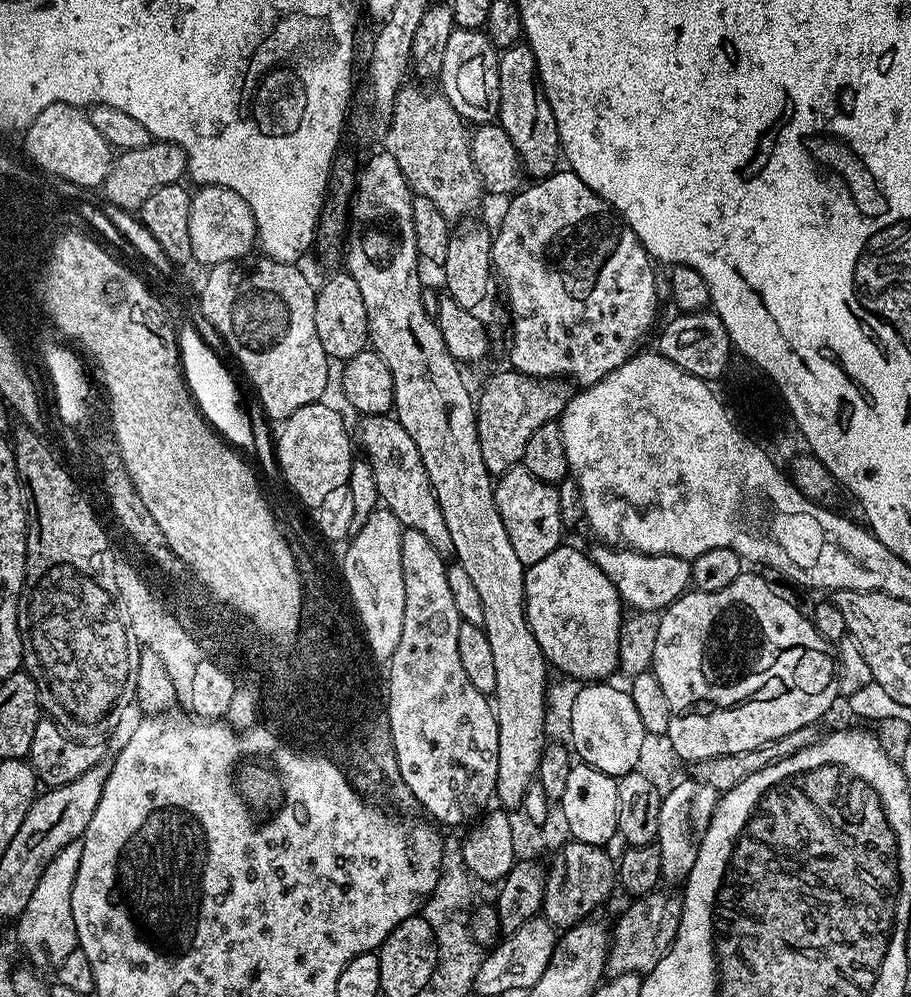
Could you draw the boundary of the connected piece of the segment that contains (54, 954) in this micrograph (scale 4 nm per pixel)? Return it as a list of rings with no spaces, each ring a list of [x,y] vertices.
[[[82,839],[70,842],[46,866],[38,886],[34,886],[34,894],[30,894],[30,902],[26,910],[18,917],[20,924],[19,947],[28,955],[27,963],[37,969],[55,969],[78,945],[74,930],[74,914],[70,910],[70,894],[74,886],[74,878],[78,874],[78,866],[82,862]]]

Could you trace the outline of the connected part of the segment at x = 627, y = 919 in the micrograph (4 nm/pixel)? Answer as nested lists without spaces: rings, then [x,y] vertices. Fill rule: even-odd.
[[[655,890],[643,898],[631,901],[632,905],[616,920],[616,929],[610,932],[607,971],[612,976],[627,972],[647,974],[657,962],[668,953],[680,925],[680,904],[663,890]]]

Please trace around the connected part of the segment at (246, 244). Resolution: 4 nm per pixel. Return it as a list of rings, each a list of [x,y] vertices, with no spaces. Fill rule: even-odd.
[[[205,184],[192,192],[190,206],[190,246],[195,263],[211,266],[231,260],[243,261],[257,243],[256,219],[250,206],[234,190]]]

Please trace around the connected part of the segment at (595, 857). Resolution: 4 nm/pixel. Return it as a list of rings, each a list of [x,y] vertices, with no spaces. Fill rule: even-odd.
[[[572,840],[562,848],[564,864],[556,860],[546,872],[544,882],[544,902],[542,905],[543,919],[560,930],[573,928],[580,921],[589,919],[599,904],[608,900],[612,887],[616,888],[617,865],[607,856],[605,849],[598,845],[586,845]]]

